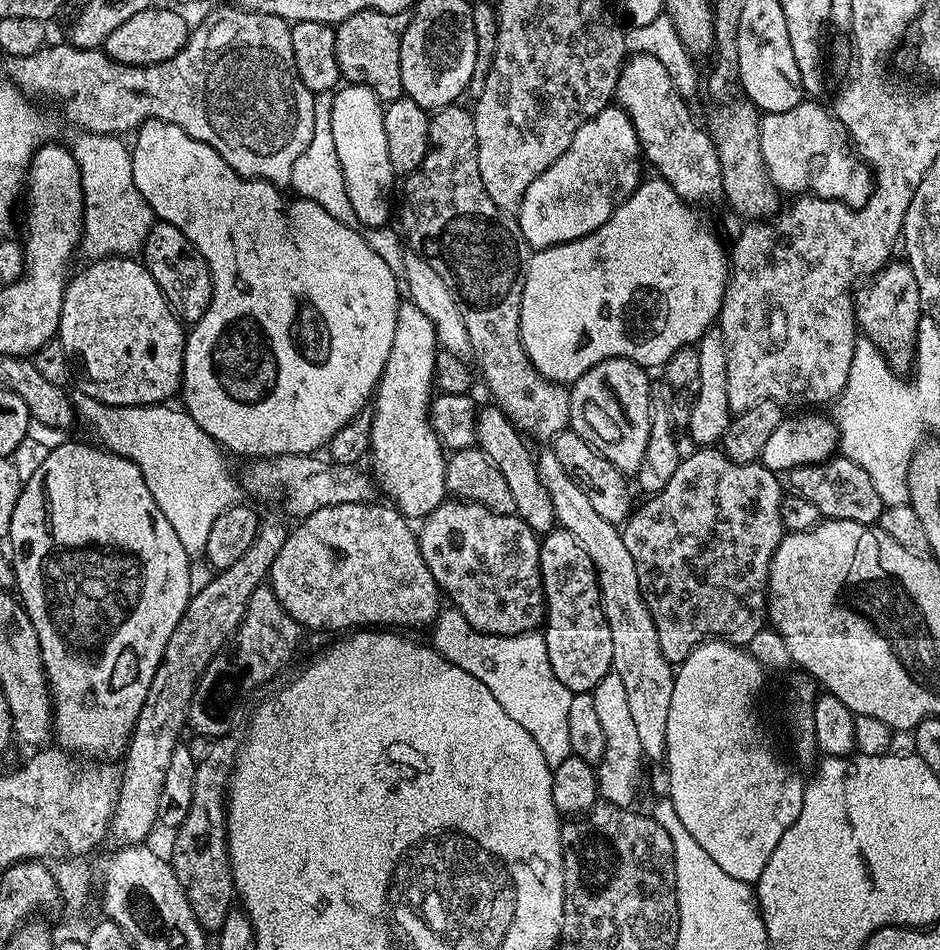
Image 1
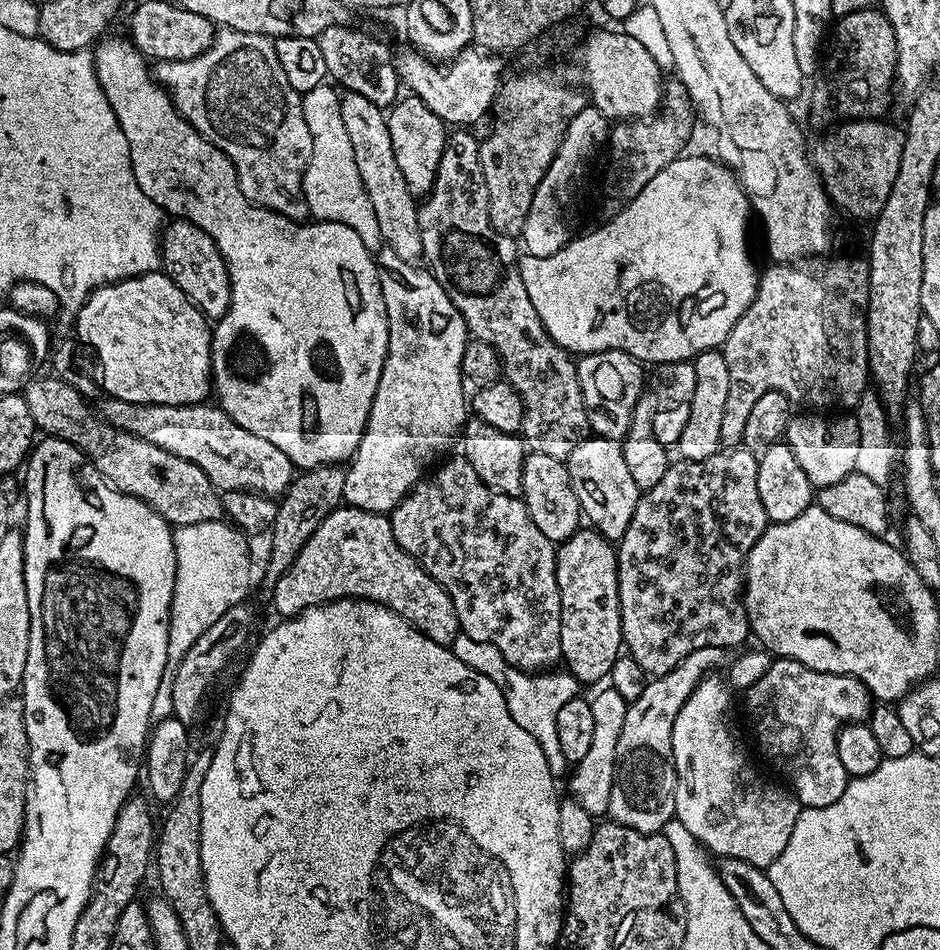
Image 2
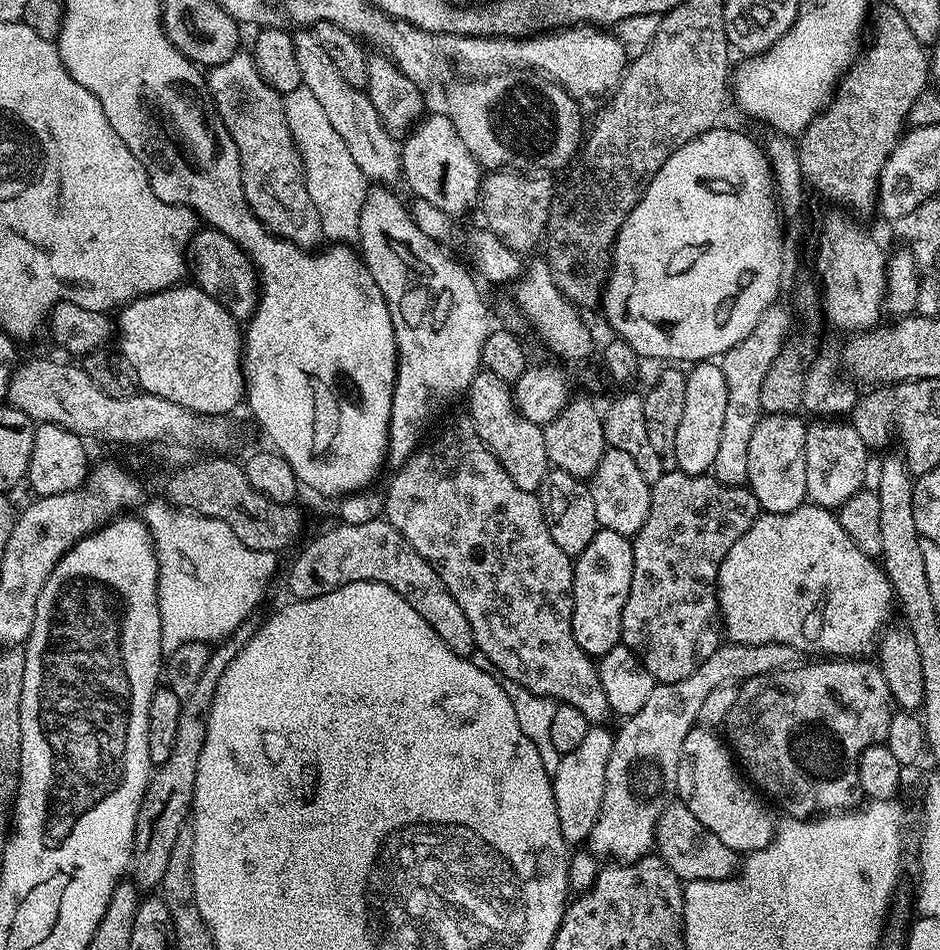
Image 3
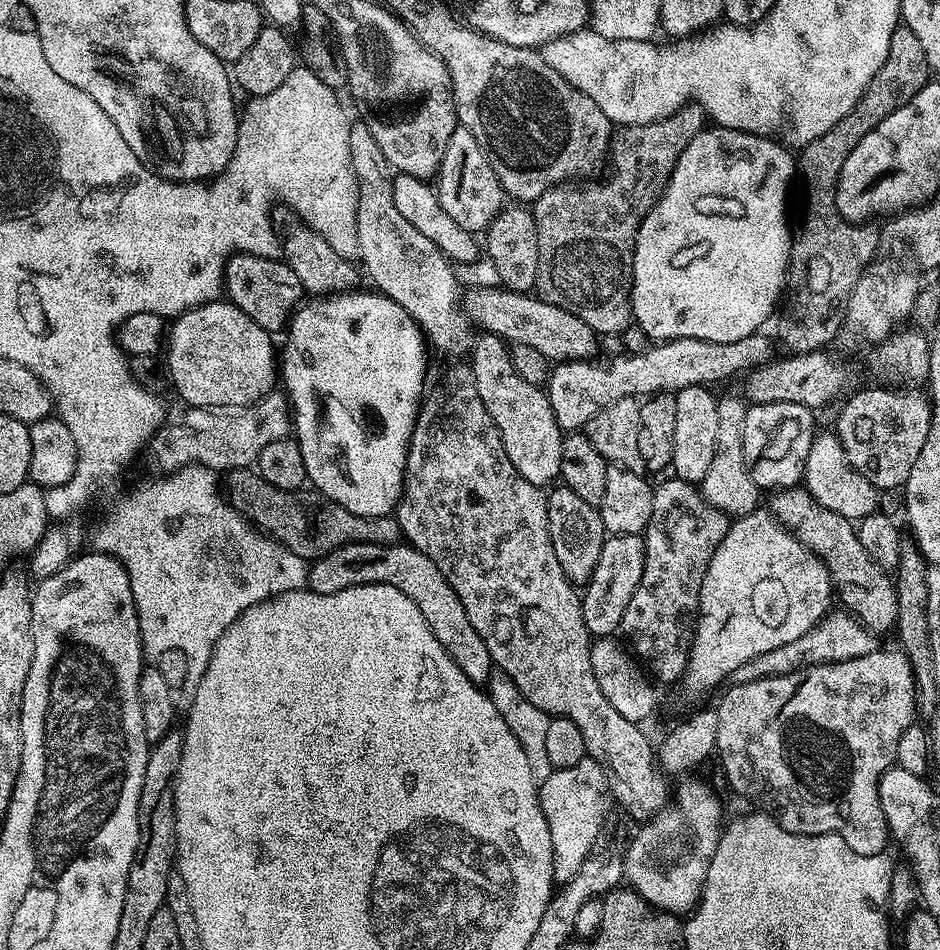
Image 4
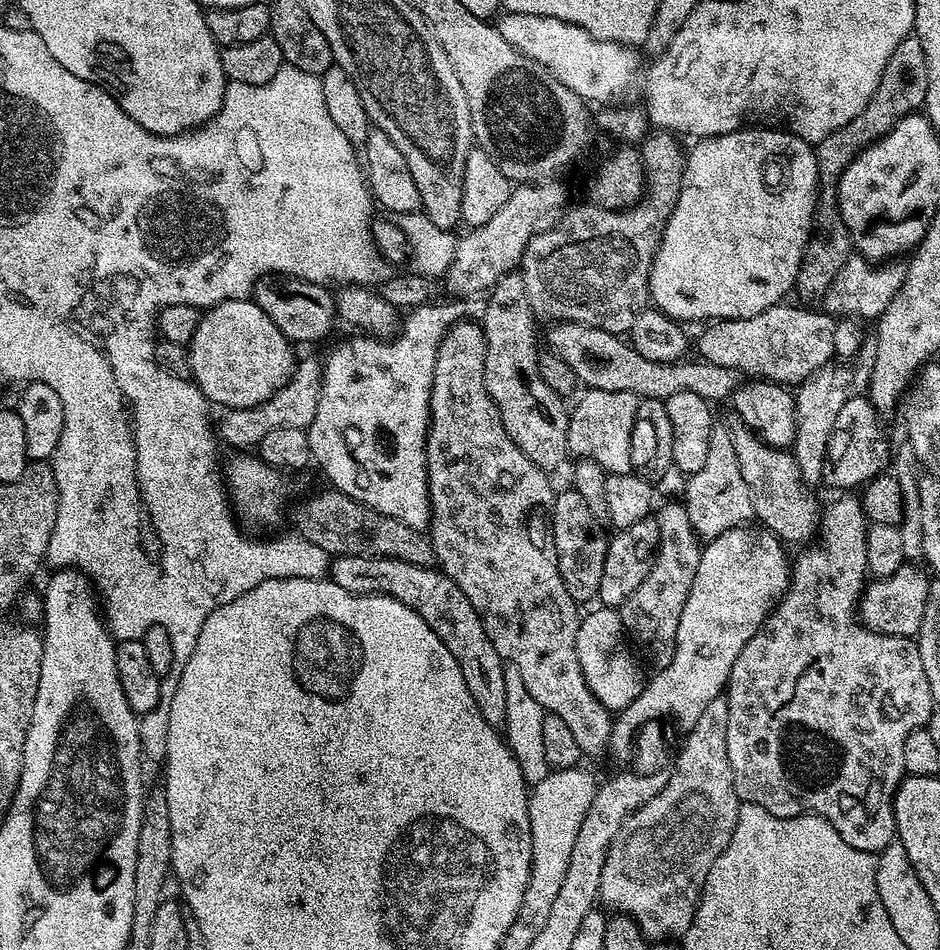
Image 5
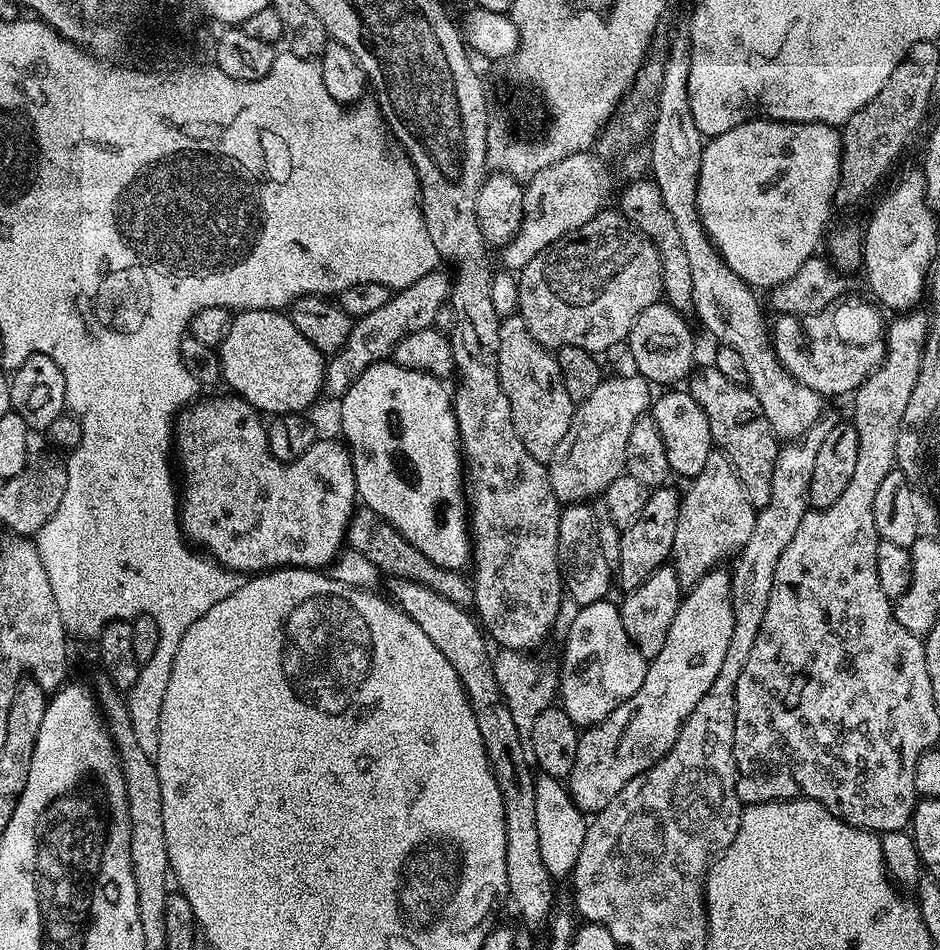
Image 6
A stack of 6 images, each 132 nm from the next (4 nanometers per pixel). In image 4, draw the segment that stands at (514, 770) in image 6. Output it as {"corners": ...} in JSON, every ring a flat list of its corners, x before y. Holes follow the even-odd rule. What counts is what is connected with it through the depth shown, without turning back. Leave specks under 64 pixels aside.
{"corners":[[407,542,345,544,343,548,336,548,333,552,328,552,324,556,319,556,317,560,311,561,307,582,307,587,311,591,334,594,341,592,344,588,351,588,353,584,389,584,402,590,402,594,406,594,406,598,414,598,418,610,422,610,422,618,426,618,430,630,434,630,438,642,442,642,446,654,450,654,450,658,454,658,454,662,458,662,458,666,466,674,466,678,470,678,477,686,487,685,488,675,494,667,490,658,490,650,486,650,486,642,482,642,482,634,478,634,478,630,474,630,474,626,470,626,470,618,466,618,466,610,462,606,458,594,454,594,450,582,446,582,442,570,438,570,438,566,434,566,434,562,429,556,422,554]]}

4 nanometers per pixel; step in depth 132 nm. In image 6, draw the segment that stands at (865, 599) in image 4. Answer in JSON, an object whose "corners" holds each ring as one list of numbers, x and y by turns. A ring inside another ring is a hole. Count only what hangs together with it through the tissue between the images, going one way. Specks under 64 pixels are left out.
{"corners":[[714,366,697,367,687,381,686,390,694,402,702,406,702,414,706,414,706,422,710,422,712,443,734,466,750,502,758,510,765,508,770,503,774,466,782,444,770,422,766,422,766,414,762,414,758,398,751,388,730,382,730,378]]}

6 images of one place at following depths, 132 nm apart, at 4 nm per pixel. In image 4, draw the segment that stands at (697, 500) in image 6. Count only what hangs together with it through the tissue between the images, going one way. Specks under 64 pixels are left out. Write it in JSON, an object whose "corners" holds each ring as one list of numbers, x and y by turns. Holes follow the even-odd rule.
{"corners":[[743,395,723,396,716,401,718,406,718,442,714,442,714,459,710,461,710,470,706,470,706,478,698,487,702,495,714,507,727,512,729,517,745,516,757,511,756,504,762,496,762,489,750,478,750,470,746,466,746,454,742,446,742,426,746,422,748,404]]}

